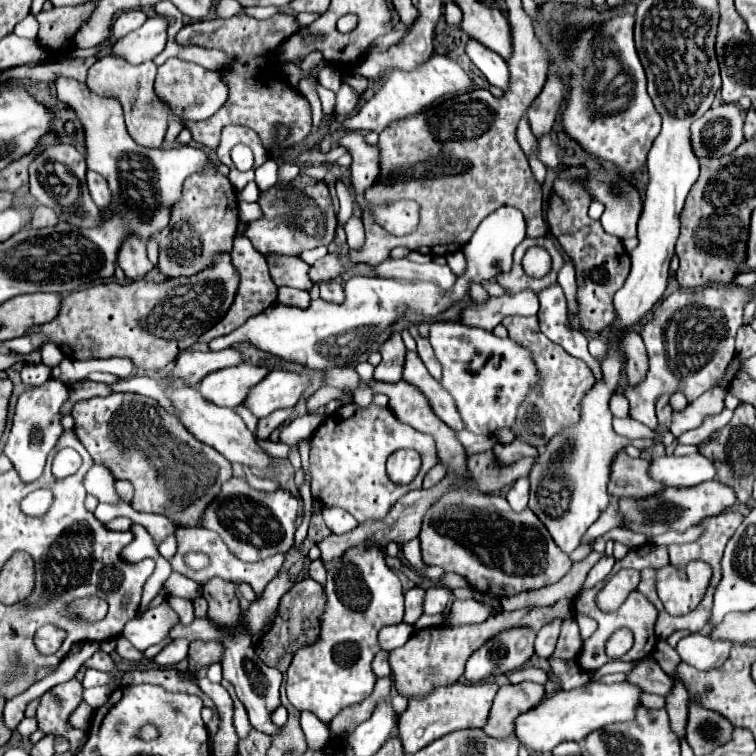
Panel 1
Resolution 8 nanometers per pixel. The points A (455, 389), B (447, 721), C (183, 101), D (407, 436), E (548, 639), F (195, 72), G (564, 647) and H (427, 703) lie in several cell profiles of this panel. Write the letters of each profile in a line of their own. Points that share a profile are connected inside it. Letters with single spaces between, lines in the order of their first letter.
A
B H
C F
D
E
G

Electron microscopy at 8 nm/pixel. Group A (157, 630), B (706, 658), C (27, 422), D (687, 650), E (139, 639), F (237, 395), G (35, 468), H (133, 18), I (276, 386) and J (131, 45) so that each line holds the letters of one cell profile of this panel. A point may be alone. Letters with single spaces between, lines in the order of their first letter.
A E
B D
C G
F
H
I
J

